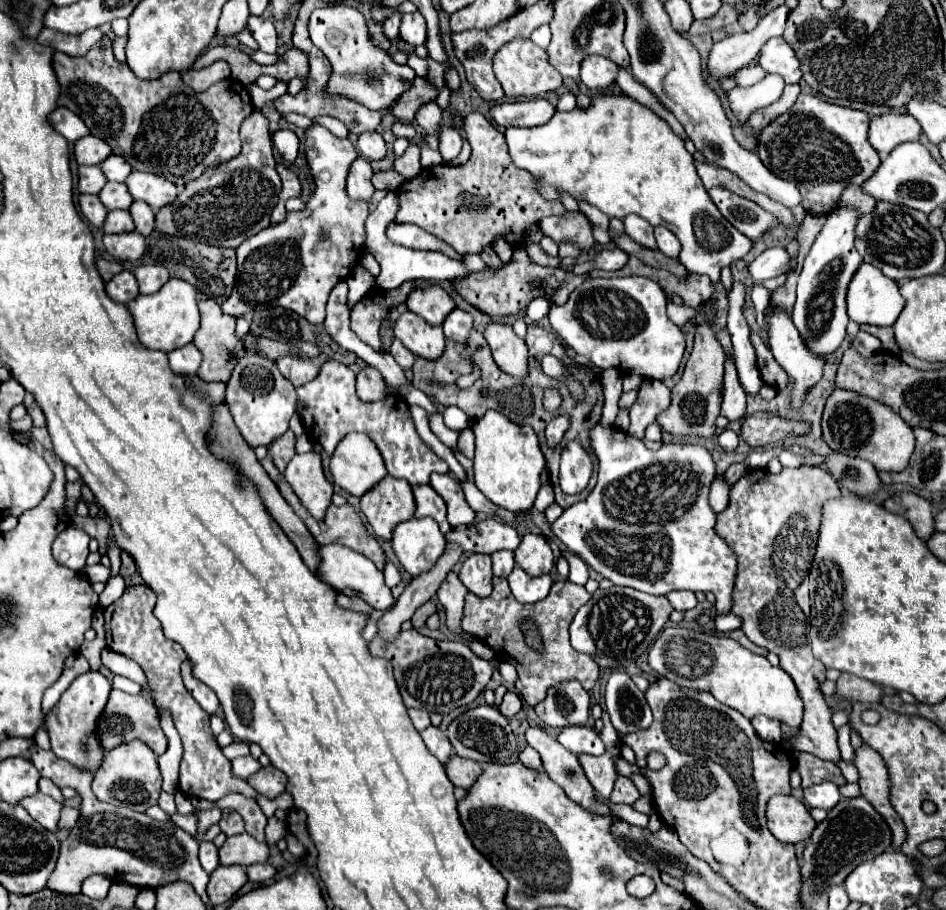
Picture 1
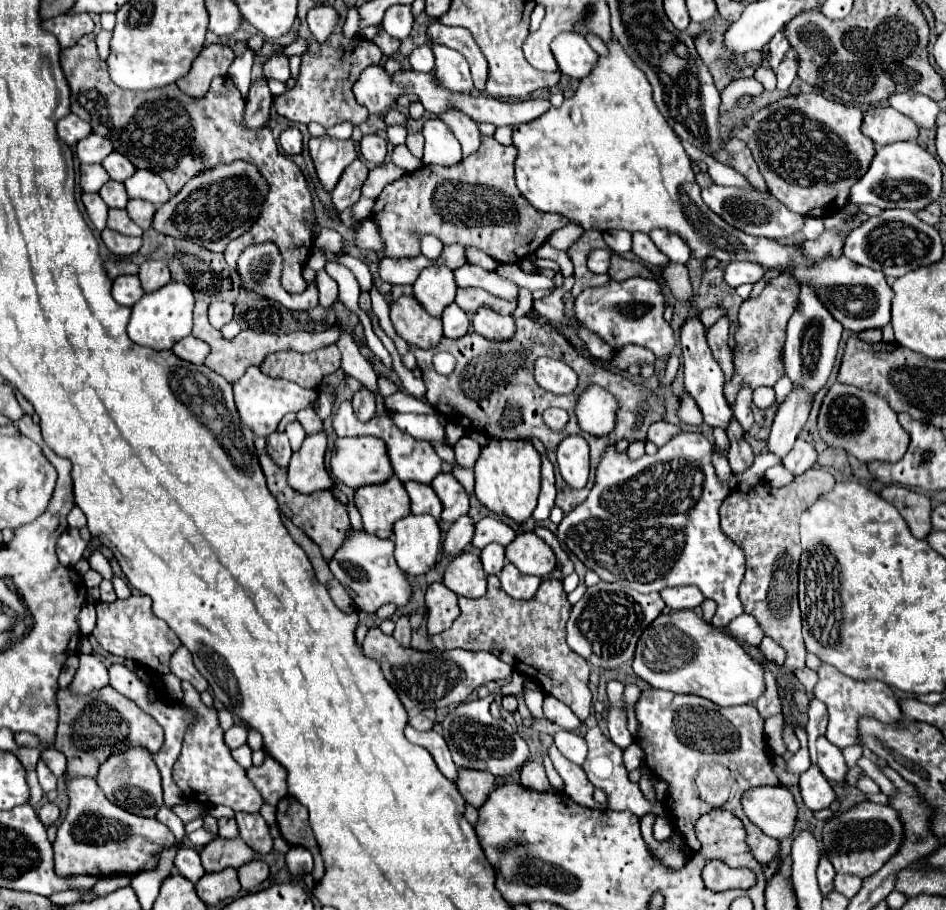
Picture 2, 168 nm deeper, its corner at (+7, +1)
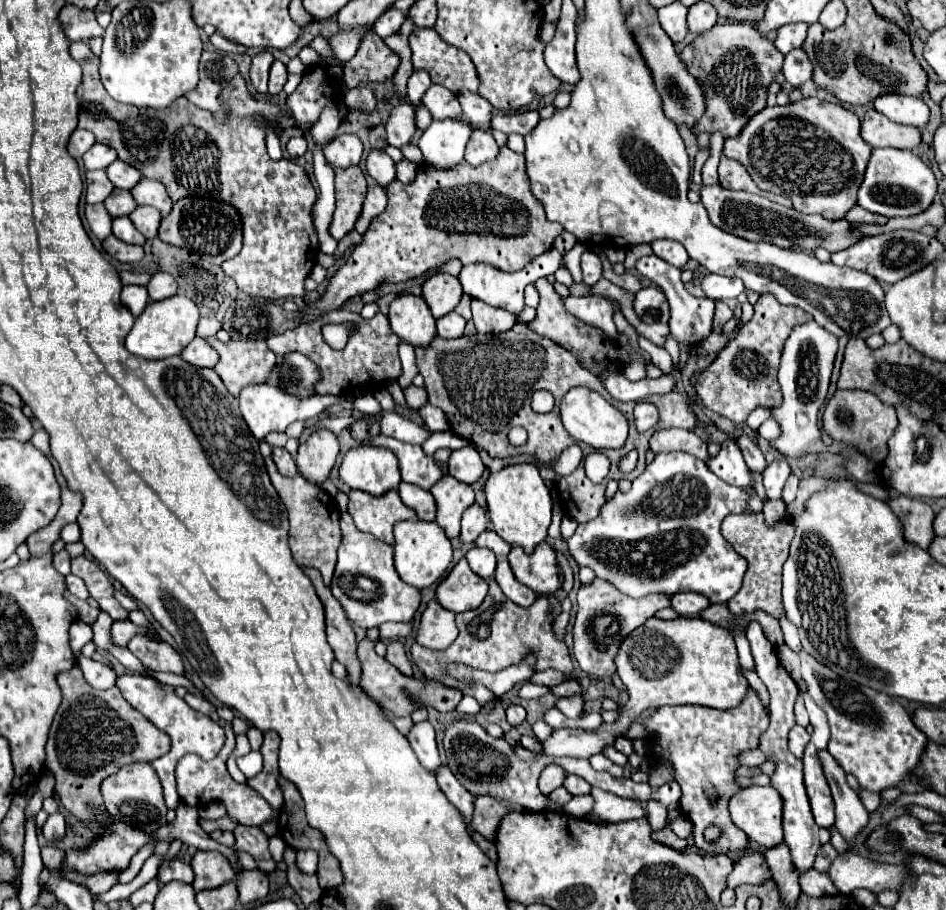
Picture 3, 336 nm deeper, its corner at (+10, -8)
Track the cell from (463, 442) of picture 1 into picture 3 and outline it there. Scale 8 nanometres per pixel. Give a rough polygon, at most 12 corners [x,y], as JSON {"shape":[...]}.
{"shape":[[472,445],[452,451],[448,473],[476,483],[484,467]]}

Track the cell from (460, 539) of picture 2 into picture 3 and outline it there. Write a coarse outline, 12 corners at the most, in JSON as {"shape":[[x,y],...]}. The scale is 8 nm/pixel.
{"shape":[[478,503],[462,517],[460,541],[474,543],[486,531],[490,517]]}

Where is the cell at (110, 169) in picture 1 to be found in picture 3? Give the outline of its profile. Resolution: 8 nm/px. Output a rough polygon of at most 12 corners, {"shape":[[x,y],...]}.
{"shape":[[116,161],[106,169],[118,189],[132,189],[142,179],[136,167]]}

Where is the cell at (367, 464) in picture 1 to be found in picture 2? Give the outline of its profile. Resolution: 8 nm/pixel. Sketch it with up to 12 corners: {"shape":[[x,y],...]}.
{"shape":[[337,438],[331,472],[353,490],[393,476],[385,444]]}

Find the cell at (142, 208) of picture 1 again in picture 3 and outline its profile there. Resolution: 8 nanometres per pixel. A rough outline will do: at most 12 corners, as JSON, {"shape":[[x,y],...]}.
{"shape":[[136,207],[130,219],[146,239],[158,235],[158,209]]}

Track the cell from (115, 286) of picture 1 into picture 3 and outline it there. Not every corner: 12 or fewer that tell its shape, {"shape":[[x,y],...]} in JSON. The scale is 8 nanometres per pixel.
{"shape":[[126,285],[122,303],[138,317],[148,305],[146,287]]}

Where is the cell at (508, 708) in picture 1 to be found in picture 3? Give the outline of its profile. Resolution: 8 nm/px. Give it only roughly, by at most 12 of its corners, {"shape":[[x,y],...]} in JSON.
{"shape":[[510,705],[506,709],[508,723],[512,727],[526,719],[522,705]]}

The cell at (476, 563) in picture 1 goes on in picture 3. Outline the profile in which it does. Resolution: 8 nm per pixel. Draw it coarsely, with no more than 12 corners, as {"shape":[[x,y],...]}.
{"shape":[[466,559],[436,587],[438,603],[464,613],[480,607],[488,581]]}

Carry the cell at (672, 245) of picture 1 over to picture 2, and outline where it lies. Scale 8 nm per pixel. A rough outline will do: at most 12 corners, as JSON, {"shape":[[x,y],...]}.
{"shape":[[651,230],[653,244],[673,262],[685,264],[689,248],[677,234]]}

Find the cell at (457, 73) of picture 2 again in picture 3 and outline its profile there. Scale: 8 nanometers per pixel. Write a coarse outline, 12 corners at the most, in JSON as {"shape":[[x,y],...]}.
{"shape":[[458,93],[464,117],[492,133],[494,107],[480,95]]}

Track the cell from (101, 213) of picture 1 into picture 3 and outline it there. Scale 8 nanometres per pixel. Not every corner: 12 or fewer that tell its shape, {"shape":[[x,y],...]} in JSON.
{"shape":[[104,203],[86,205],[92,233],[104,241],[112,233],[112,217]]}

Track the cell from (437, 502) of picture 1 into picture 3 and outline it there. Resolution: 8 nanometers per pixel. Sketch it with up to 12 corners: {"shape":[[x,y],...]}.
{"shape":[[400,483],[404,505],[418,519],[434,521],[436,503],[430,491]]}

